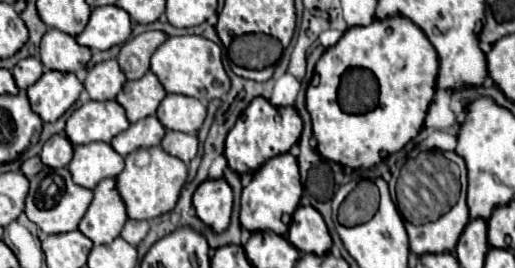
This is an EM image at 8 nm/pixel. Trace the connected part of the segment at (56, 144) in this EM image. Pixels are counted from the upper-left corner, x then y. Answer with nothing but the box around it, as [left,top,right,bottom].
[41,133,73,167]

